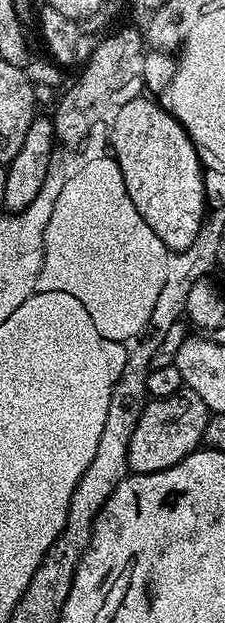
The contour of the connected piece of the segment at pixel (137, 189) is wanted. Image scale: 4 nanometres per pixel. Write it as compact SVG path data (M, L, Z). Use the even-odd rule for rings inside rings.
M145 96L130 97L120 105L113 116L112 145L114 158L124 174L127 175L128 187L135 199L139 212L143 214L155 232L173 254L188 250L202 234L204 225L203 208L200 196L200 175L196 168L196 159L189 146L189 140L183 135L181 123L167 108L162 109L158 104L144 99Z

